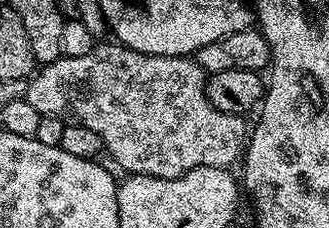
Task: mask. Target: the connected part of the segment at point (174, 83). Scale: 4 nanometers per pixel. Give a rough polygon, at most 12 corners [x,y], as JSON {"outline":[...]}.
{"outline":[[118,43],[27,84],[124,174],[184,177],[245,152],[191,57]]}

